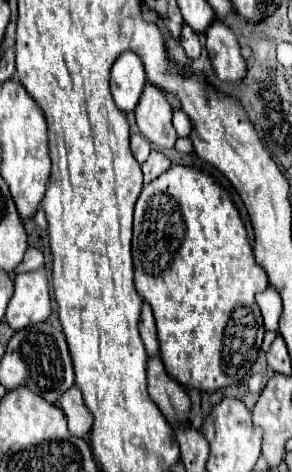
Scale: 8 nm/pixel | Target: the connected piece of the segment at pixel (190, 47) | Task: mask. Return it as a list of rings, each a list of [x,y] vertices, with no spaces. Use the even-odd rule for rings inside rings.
[[[184,25],[184,29],[182,29],[182,45],[184,45],[186,55],[188,55],[190,59],[198,59],[198,57],[200,57],[202,45],[200,45],[198,35],[190,29],[190,25]]]

